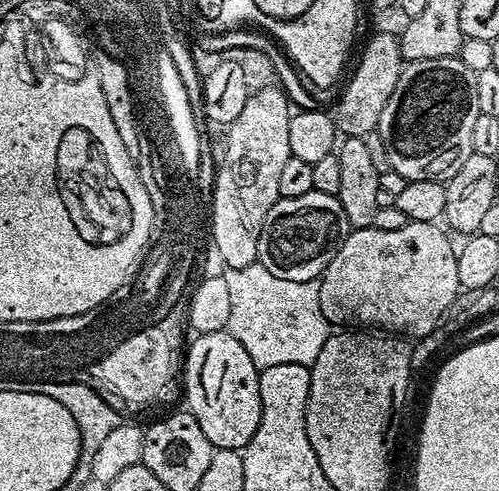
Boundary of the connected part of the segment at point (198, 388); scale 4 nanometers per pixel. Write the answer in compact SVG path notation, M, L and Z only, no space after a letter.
M202 333L195 338L196 342L189 344L184 358L182 370L182 397L188 400L187 412L198 419L198 427L206 439L210 439L213 450L218 449L239 449L243 451L250 443L254 431L258 431L258 423L262 415L262 399L260 398L260 369L246 355L246 347L238 343L231 333Z

